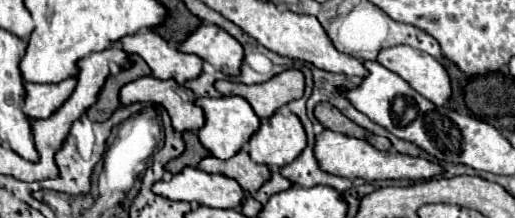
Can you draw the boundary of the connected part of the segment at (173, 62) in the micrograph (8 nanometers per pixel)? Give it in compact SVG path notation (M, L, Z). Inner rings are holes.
M141 30L125 36L121 46L129 54L139 54L153 70L153 76L161 80L173 78L179 84L185 84L195 80L203 68L203 60L199 56L181 52L153 30Z

